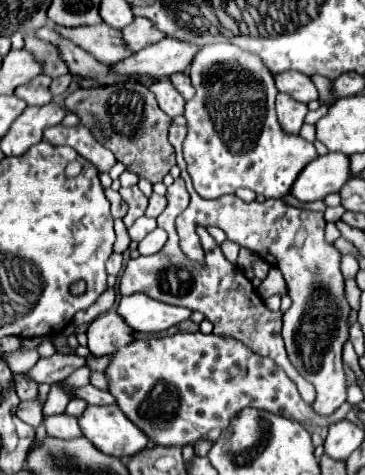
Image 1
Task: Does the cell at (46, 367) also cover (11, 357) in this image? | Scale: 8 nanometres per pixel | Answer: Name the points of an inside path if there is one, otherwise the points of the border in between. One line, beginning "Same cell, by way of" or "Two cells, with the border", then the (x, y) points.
Two cells, with the border (25, 375), (25, 373), (28, 372), (30, 368), (34, 367), (34, 364), (36, 364), (36, 362), (39, 360), (39, 357)

